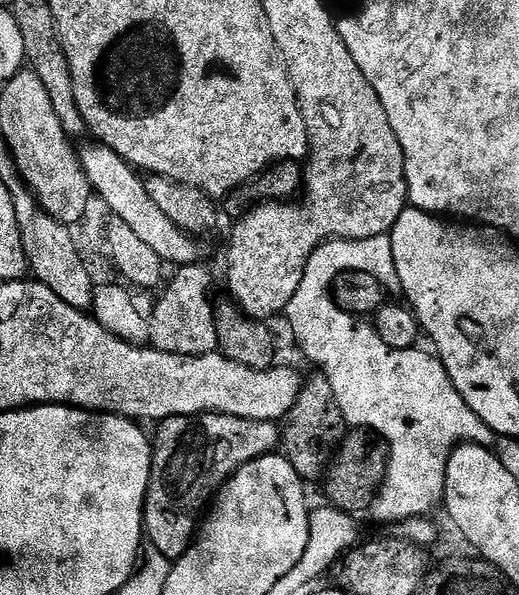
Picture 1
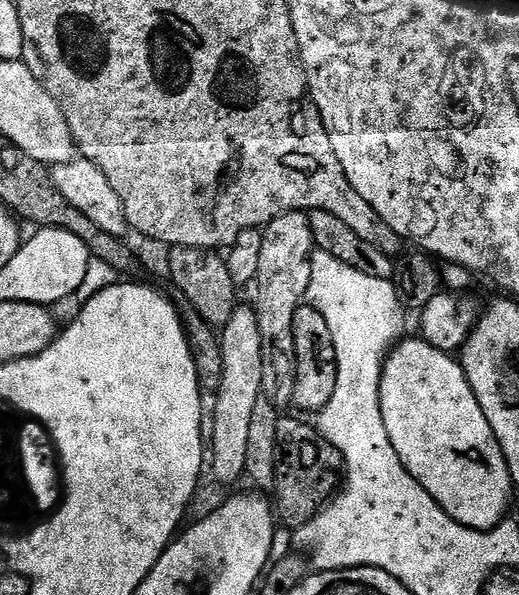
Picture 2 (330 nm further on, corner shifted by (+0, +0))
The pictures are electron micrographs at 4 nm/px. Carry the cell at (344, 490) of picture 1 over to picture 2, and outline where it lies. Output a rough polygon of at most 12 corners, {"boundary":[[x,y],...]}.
{"boundary":[[278,422],[274,512],[309,524],[341,487],[339,450],[313,425]]}

